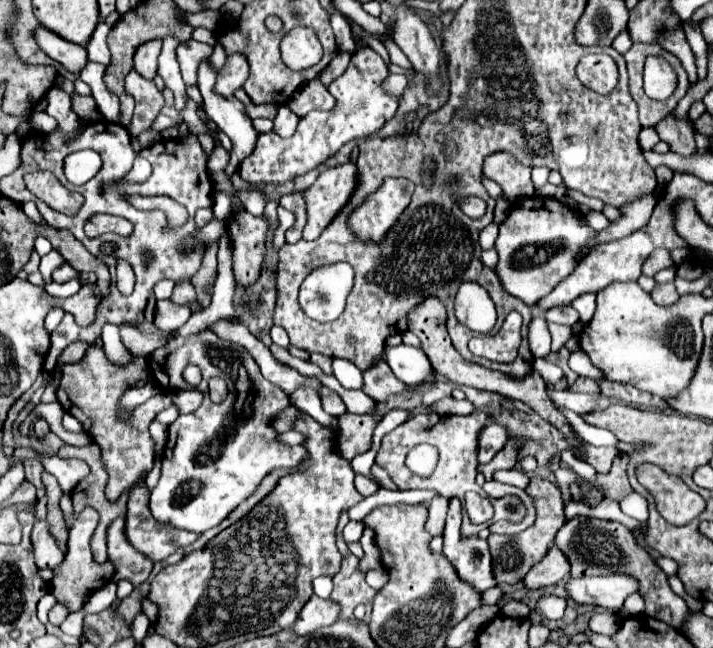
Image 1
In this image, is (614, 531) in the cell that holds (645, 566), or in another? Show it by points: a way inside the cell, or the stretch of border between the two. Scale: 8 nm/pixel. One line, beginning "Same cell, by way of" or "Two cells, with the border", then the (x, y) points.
Same cell, by way of (629, 547)

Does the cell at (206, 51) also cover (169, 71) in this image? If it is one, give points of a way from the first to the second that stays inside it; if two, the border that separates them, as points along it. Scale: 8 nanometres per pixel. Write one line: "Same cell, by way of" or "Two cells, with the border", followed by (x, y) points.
Two cells, with the border (179, 43), (179, 46), (176, 48), (176, 56), (179, 62), (182, 78), (184, 79), (186, 86)

